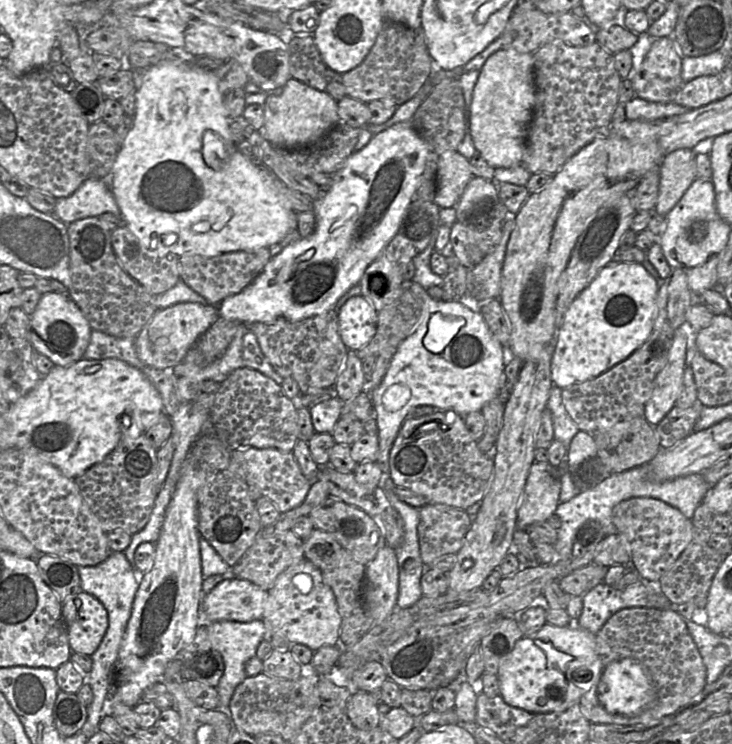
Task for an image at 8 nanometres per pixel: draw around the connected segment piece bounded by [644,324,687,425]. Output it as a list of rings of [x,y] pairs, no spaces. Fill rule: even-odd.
[[[680,325],[672,336],[668,361],[657,374],[652,395],[644,408],[644,416],[651,425],[657,425],[675,406],[683,385],[687,335]]]

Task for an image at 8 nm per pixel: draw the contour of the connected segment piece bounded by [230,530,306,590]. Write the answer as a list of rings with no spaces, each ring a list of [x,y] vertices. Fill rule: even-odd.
[[[292,530],[269,537],[260,537],[259,534],[238,563],[231,567],[232,574],[230,575],[269,590],[283,571],[302,559],[306,559],[304,540]]]

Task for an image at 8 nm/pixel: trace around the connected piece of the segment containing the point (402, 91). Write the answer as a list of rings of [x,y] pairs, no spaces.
[[[385,20],[376,42],[364,61],[354,69],[342,74],[341,83],[346,95],[364,103],[373,100],[391,101],[401,105],[422,88],[431,73],[432,58],[427,47],[415,41],[414,31],[400,23]]]

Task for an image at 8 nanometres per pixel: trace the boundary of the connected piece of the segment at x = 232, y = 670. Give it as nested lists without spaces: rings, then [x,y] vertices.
[[[263,619],[251,622],[218,621],[207,623],[208,638],[212,646],[219,651],[224,661],[224,673],[216,689],[219,694],[219,707],[228,713],[229,703],[236,687],[248,676],[245,672],[246,662],[256,656],[257,647],[266,638],[270,641],[270,630]]]

